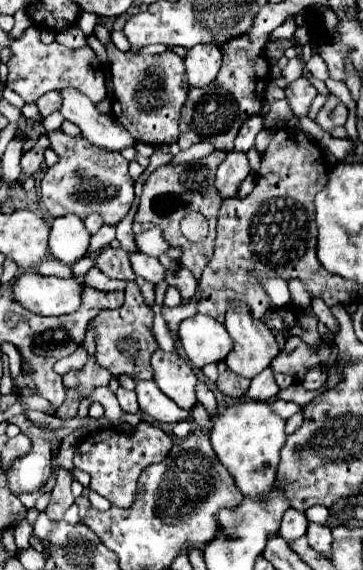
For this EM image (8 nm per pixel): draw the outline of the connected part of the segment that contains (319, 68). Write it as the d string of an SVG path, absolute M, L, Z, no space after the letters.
M315 53L315 55L309 59L307 69L313 73L313 77L317 77L317 79L321 79L321 81L325 81L325 79L329 77L327 65L323 63L323 59L321 59L321 55L319 55L319 53Z

